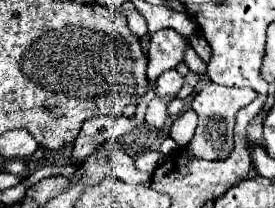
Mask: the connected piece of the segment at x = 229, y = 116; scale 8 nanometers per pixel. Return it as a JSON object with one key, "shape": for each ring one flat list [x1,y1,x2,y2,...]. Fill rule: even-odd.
{"shape":[[206,84,192,100,192,108,198,112,198,128,194,138,186,144,190,160,224,160,234,150,234,120,236,112,250,104,258,94,252,88,228,88,220,84]]}

